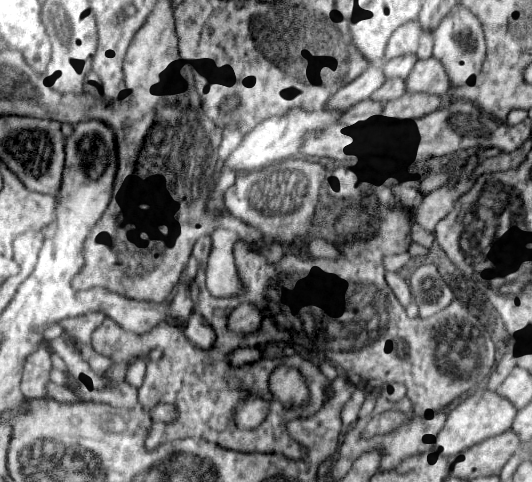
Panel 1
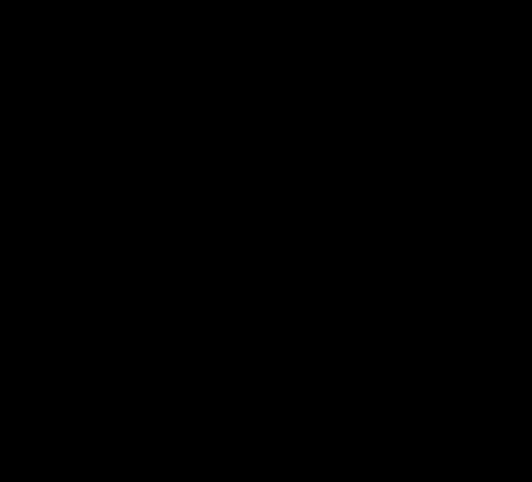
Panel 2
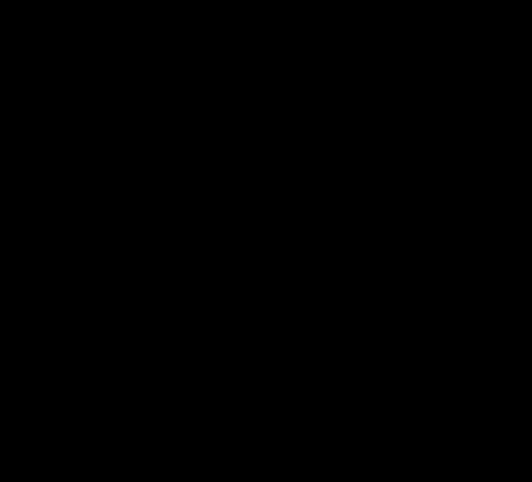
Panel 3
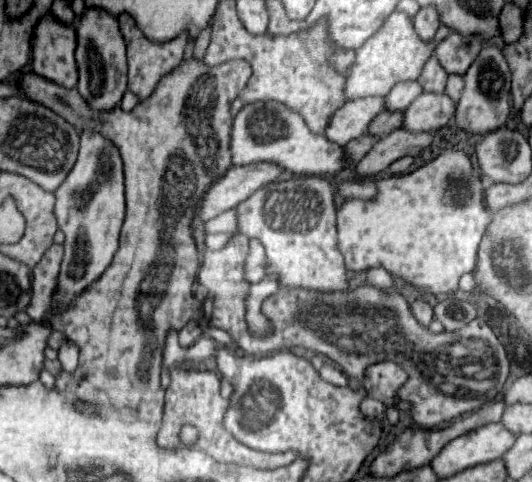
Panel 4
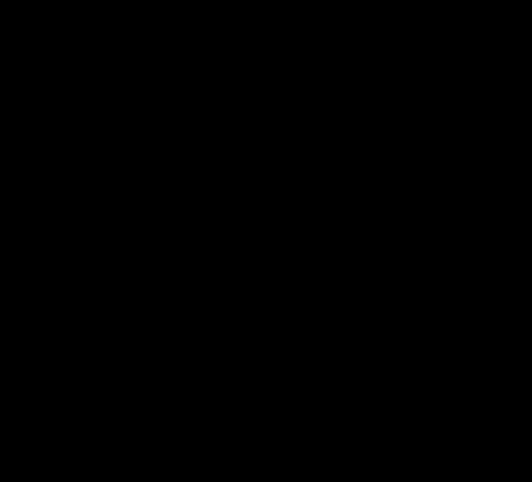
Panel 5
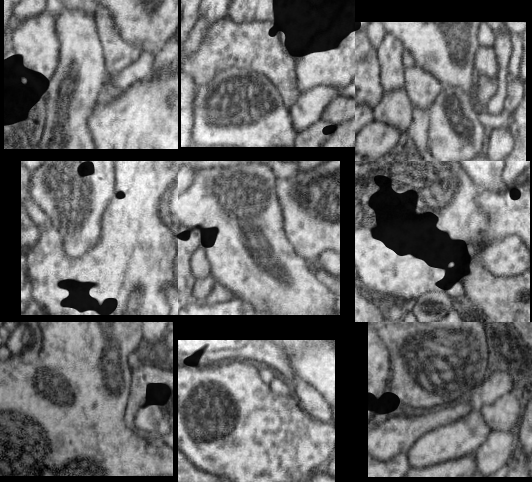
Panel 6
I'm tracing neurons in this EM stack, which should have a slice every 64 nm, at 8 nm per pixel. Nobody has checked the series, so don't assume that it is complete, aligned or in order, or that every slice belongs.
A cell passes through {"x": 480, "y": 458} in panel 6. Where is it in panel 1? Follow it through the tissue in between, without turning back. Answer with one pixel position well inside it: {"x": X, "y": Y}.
{"x": 529, "y": 421}

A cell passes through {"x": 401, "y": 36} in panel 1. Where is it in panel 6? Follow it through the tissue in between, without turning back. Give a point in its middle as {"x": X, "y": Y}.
{"x": 394, "y": 107}

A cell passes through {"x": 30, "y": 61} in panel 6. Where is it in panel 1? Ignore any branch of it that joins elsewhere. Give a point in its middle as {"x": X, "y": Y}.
{"x": 17, "y": 11}

